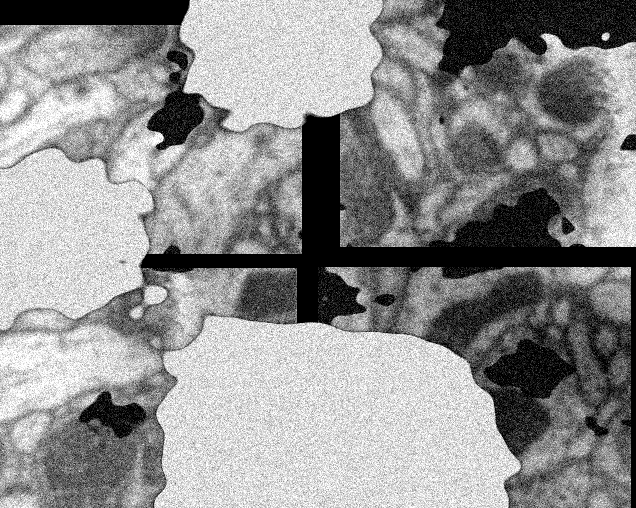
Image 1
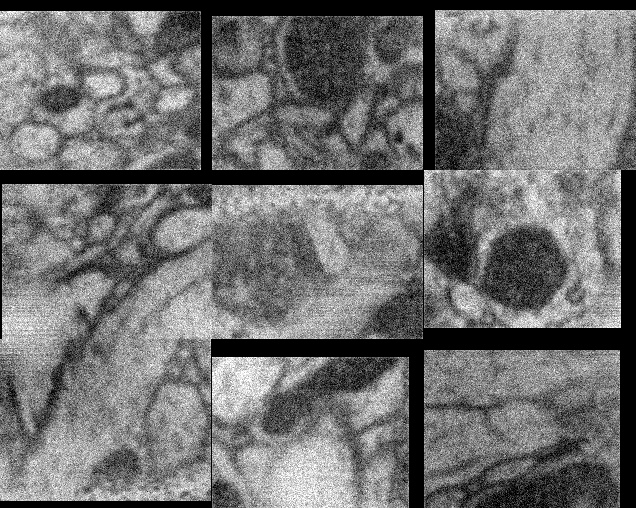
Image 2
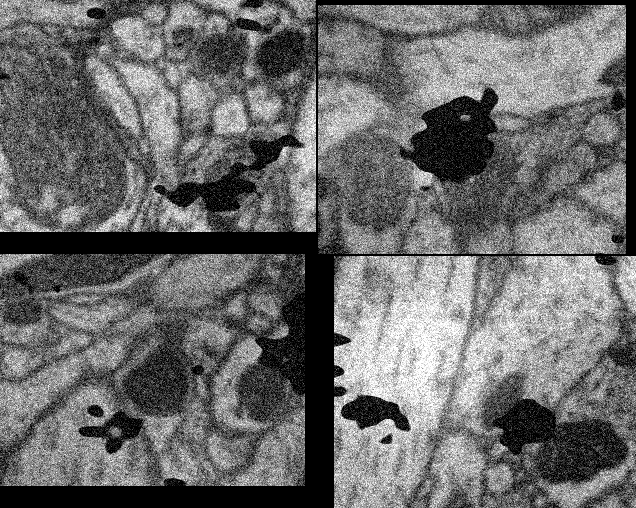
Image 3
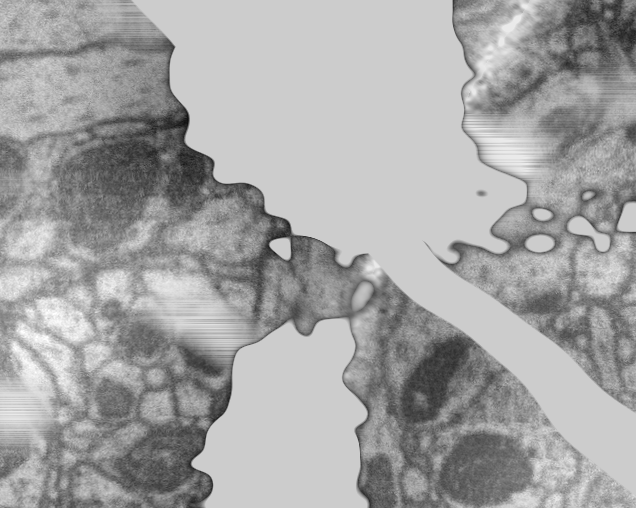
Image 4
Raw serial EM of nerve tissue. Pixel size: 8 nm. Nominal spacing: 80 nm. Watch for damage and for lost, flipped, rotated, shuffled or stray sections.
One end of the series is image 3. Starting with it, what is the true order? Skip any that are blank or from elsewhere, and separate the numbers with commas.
3, 4, 1, 2

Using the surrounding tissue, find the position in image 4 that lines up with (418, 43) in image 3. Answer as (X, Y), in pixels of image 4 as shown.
(41, 64)

